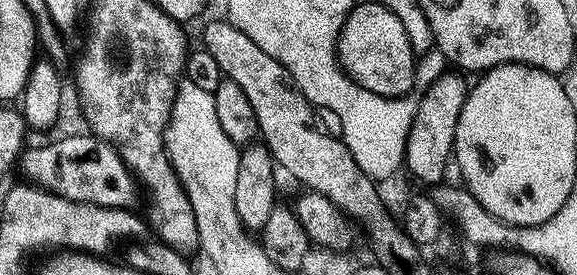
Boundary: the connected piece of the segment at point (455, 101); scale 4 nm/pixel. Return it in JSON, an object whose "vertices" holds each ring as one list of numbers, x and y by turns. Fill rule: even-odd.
{"vertices":[[456,72,444,74,420,98,418,116,412,125,408,137,408,152,406,155,407,173,412,173,420,182,425,182,428,188,435,188,445,181,444,173,448,170,448,162,453,161,456,149,456,129,462,116,462,108,468,99,469,83,464,83,461,75]]}

